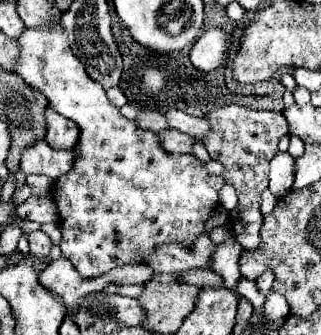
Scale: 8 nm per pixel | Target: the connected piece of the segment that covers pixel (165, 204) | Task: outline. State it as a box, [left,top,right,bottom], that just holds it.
[16,23,224,277]

